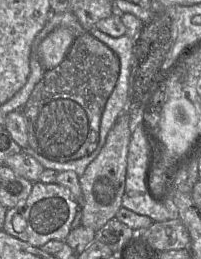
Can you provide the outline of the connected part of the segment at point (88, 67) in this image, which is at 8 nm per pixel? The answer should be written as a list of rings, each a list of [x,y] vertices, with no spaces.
[[[90,32],[77,36],[64,60],[55,68],[45,71],[21,109],[28,132],[28,147],[56,162],[65,163],[91,154],[97,147],[102,113],[120,72],[119,57]]]

